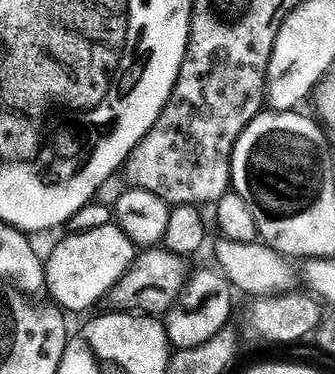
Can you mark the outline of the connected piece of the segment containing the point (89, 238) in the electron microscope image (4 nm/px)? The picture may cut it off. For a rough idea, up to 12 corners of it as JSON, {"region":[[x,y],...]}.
{"region":[[119,225],[72,234],[44,281],[65,312],[88,310],[126,276],[138,248]]}

